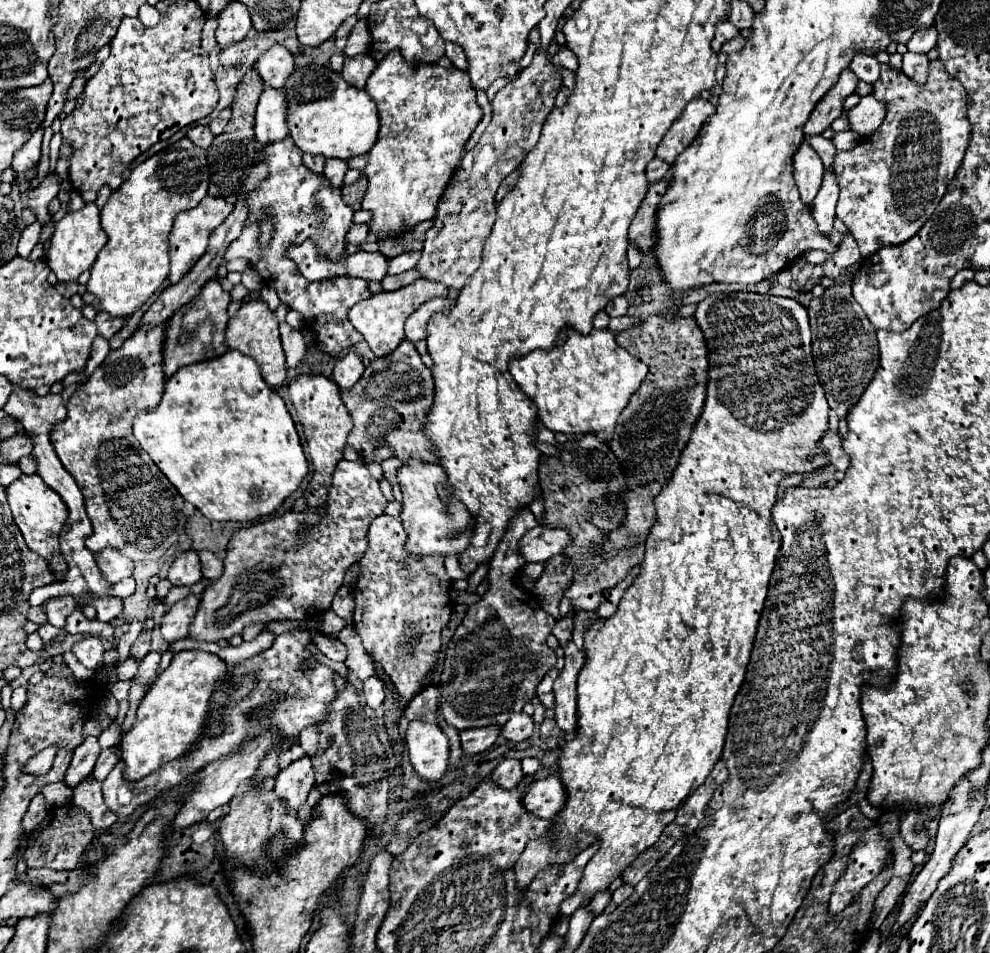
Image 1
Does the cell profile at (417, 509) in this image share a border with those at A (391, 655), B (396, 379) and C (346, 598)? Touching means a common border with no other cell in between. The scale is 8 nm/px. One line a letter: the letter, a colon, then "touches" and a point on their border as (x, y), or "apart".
A: touches (405, 540)
B: touches (422, 462)
C: apart

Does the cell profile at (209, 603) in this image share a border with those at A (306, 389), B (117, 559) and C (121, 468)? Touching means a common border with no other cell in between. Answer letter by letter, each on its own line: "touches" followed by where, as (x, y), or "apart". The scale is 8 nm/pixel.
A: touches (331, 481)
B: apart
C: apart

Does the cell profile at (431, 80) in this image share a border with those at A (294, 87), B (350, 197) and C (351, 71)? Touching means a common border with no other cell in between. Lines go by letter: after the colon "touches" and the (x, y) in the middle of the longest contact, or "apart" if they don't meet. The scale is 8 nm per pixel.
A: touches (378, 118)
B: touches (365, 190)
C: touches (369, 76)

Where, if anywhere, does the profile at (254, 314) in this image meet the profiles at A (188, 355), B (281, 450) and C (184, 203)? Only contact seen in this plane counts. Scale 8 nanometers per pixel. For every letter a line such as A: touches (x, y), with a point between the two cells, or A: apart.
A: touches (224, 334)
B: touches (256, 364)
C: apart

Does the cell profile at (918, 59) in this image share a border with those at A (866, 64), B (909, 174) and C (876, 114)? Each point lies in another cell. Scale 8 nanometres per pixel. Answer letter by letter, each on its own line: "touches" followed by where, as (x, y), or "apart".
A: apart
B: touches (913, 78)
C: apart

